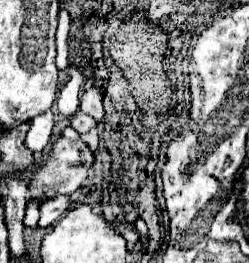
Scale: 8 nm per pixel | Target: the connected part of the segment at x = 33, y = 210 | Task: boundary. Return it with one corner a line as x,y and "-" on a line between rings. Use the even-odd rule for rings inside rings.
41,197
41,199
34,199
27,203
27,209
25,211
25,217
23,220
25,227
36,227
40,215
39,211
41,203
43,203
45,200
46,199
43,199
43,197

